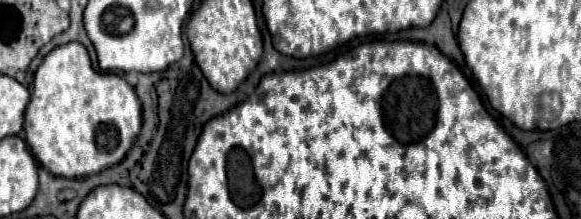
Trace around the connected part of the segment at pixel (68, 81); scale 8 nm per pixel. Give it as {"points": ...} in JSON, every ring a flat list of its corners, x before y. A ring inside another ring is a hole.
{"points":[[81,43,55,47,45,55,33,79,31,101,25,111,25,141,39,163,59,177,87,177,119,163,133,147,141,131,141,101,135,89,121,75,95,71,87,49]]}

